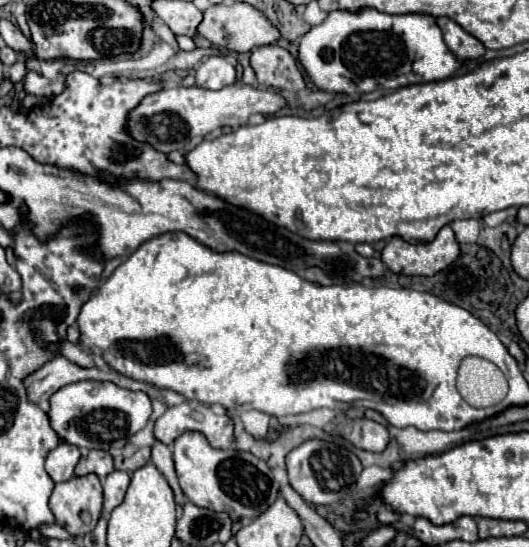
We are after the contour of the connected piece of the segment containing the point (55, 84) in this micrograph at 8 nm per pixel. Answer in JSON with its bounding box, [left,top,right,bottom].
[25,71,65,97]

